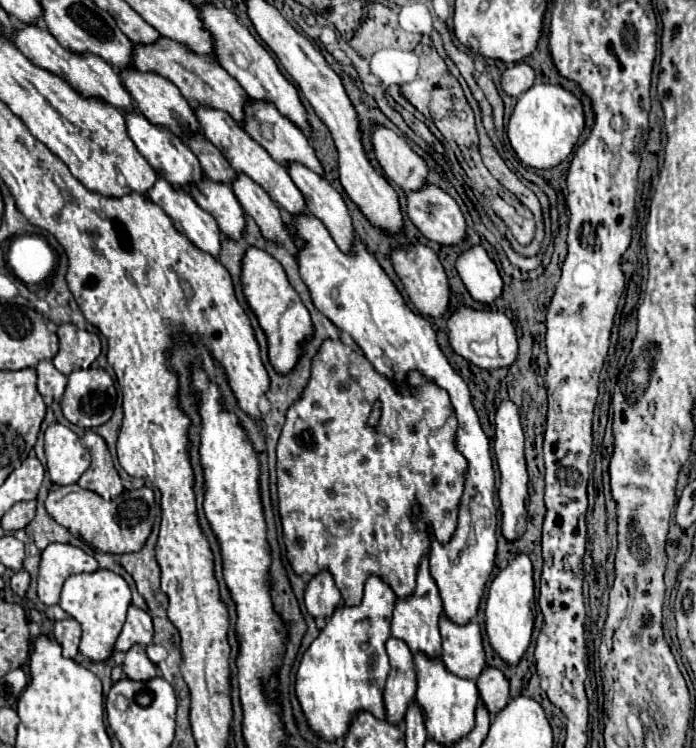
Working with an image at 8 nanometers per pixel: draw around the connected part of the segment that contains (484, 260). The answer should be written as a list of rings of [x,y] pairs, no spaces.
[[[473,246],[457,260],[457,272],[473,296],[483,304],[493,304],[503,292],[503,280],[495,262],[487,256],[483,246]]]

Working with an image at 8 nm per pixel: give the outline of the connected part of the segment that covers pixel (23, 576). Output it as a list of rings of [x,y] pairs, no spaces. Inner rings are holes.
[[[21,568],[21,570],[13,572],[13,576],[11,576],[11,580],[9,580],[9,586],[11,586],[11,590],[13,590],[15,594],[25,596],[27,586],[29,586],[29,574],[27,574],[27,570]]]

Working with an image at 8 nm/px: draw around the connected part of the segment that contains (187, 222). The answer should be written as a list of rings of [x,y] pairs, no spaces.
[[[157,178],[155,186],[149,190],[151,202],[155,202],[173,220],[175,230],[181,232],[189,242],[219,260],[221,254],[221,234],[215,218],[207,214],[189,194],[175,194],[163,178]]]

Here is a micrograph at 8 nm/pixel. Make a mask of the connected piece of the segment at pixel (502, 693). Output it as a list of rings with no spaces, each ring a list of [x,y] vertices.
[[[485,668],[483,674],[477,678],[477,688],[481,694],[481,702],[489,710],[491,716],[499,714],[509,702],[509,682],[505,680],[503,672],[497,668]]]

